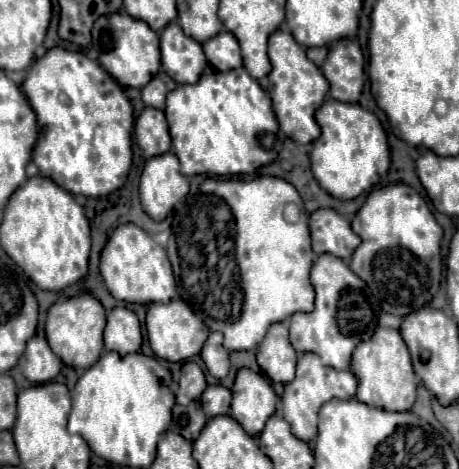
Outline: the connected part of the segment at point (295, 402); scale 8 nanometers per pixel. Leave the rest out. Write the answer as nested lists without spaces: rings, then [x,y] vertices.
[[[304,353],[298,359],[298,367],[296,367],[296,379],[290,381],[288,385],[284,385],[284,393],[282,393],[282,413],[284,419],[290,423],[292,433],[296,433],[296,437],[300,437],[302,441],[310,443],[318,429],[316,429],[316,417],[318,417],[318,409],[322,407],[322,403],[330,401],[330,399],[352,399],[356,393],[356,377],[350,369],[338,371],[338,369],[328,369],[326,365],[320,363],[320,357],[316,357],[316,353]]]

